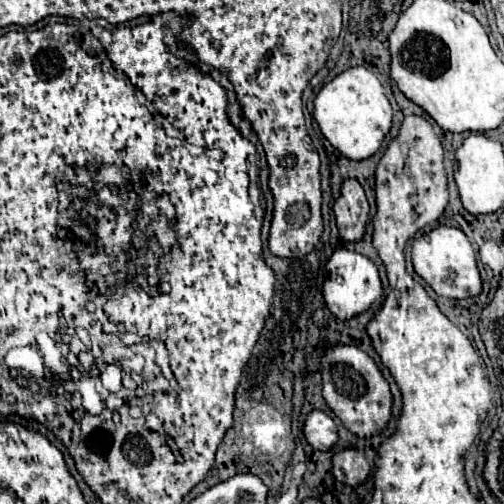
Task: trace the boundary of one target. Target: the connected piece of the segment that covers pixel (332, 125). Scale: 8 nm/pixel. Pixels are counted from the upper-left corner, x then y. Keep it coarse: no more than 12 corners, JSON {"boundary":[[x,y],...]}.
{"boundary":[[350,67],[314,99],[322,135],[348,159],[392,127],[378,77]]}

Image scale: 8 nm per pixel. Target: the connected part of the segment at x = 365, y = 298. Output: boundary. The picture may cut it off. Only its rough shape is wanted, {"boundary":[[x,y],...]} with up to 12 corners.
{"boundary":[[338,247],[324,269],[324,295],[338,319],[382,295],[378,267]]}

